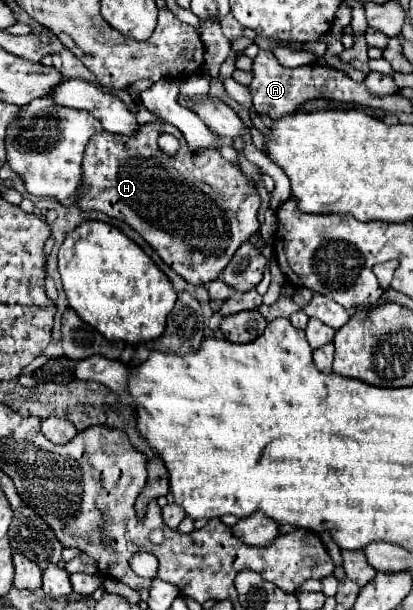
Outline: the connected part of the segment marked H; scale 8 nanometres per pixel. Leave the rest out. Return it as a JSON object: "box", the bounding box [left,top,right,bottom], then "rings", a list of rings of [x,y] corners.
{"box":[76,121,260,285],"rings":[[[162,121],[144,123],[144,125],[140,125],[138,131],[134,131],[132,135],[118,135],[118,133],[110,133],[110,131],[102,131],[102,133],[98,133],[98,135],[94,135],[94,137],[88,141],[86,151],[84,151],[82,183],[80,183],[78,193],[76,193],[76,195],[78,195],[76,207],[82,209],[82,211],[102,211],[102,213],[106,213],[108,217],[114,217],[114,219],[120,219],[120,221],[128,223],[128,225],[130,225],[132,229],[136,229],[136,231],[144,237],[144,241],[162,257],[162,261],[164,261],[168,267],[172,267],[180,277],[184,277],[184,279],[186,279],[188,283],[192,283],[192,285],[206,285],[206,283],[218,279],[218,275],[220,275],[222,269],[230,263],[230,259],[234,257],[234,253],[238,251],[238,247],[240,247],[242,243],[250,241],[250,237],[252,237],[254,233],[258,233],[258,229],[260,229],[260,221],[258,221],[258,199],[252,201],[252,205],[244,205],[244,203],[242,203],[242,205],[238,205],[236,209],[230,209],[230,205],[226,203],[226,195],[220,193],[220,191],[216,191],[212,185],[202,183],[202,181],[186,181],[186,179],[182,179],[182,177],[178,175],[178,171],[174,169],[174,157],[168,157],[168,155],[162,153],[158,147],[154,147],[156,135],[158,135],[160,131],[168,131],[168,133],[172,133],[172,135],[176,135],[176,137],[180,139],[180,143],[182,143],[182,139],[184,139],[184,135],[182,135],[178,129],[174,129],[174,125],[162,123]]]}

